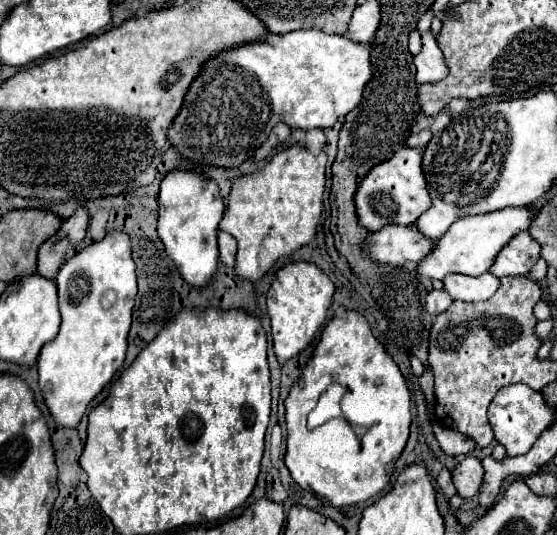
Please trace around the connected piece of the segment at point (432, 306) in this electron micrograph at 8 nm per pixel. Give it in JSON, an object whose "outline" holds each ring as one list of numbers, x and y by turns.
{"outline":[[432,290,432,292,428,292,428,296,426,296,426,310,428,310,432,316,438,316,438,314,442,314,444,310,448,310,450,304,452,304,452,298,450,298,444,290]]}

